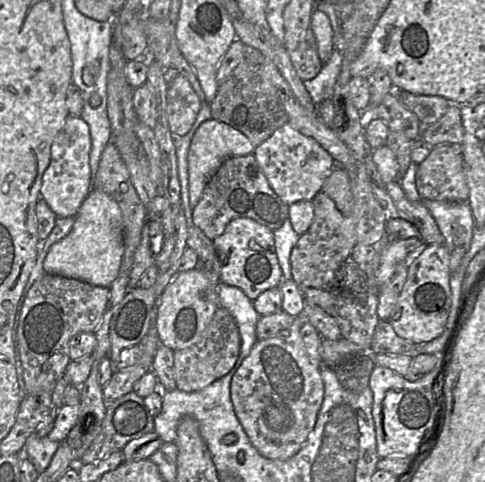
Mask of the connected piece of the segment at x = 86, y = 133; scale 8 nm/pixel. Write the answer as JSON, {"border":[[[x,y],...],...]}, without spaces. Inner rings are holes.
{"border":[[[69,115],[51,146],[51,158],[42,176],[40,198],[57,218],[75,217],[92,189],[90,170],[91,137],[88,124],[80,116]]]}

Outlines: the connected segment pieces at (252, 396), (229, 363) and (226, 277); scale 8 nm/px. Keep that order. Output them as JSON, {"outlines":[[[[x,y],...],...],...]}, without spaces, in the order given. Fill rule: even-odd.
{"outlines":[[[[294,317],[288,329],[273,338],[258,340],[230,383],[230,398],[238,420],[257,451],[272,460],[287,460],[301,449],[315,426],[324,398],[320,366],[310,361],[302,340],[301,328],[304,322],[303,317]]],[[[219,306],[197,342],[174,351],[174,379],[177,388],[184,392],[199,391],[224,376],[235,365],[240,346],[241,338],[234,318]]],[[[251,218],[233,219],[227,224],[224,232],[213,239],[213,246],[221,262],[220,281],[239,288],[251,301],[254,301],[267,289],[280,287],[283,281],[283,273],[275,252],[274,232],[267,226]]]]}

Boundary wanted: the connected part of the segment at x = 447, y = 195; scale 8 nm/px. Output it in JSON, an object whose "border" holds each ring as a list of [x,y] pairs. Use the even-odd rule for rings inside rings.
{"border":[[[441,144],[418,165],[415,178],[421,199],[467,202],[469,187],[461,146]]]}

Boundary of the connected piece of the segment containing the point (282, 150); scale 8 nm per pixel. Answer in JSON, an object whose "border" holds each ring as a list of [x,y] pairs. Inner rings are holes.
{"border":[[[288,123],[277,128],[267,140],[255,147],[253,154],[270,186],[287,205],[301,200],[312,201],[338,166],[314,138],[304,135]]]}

